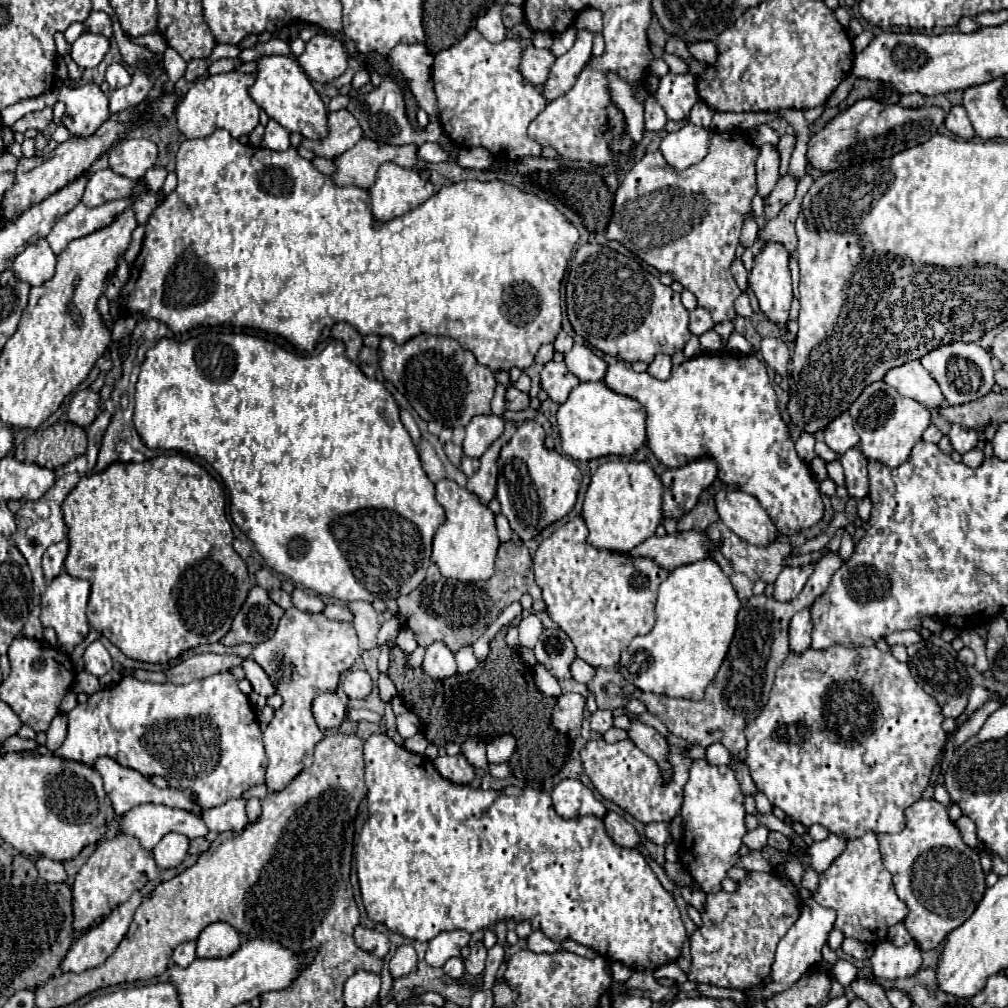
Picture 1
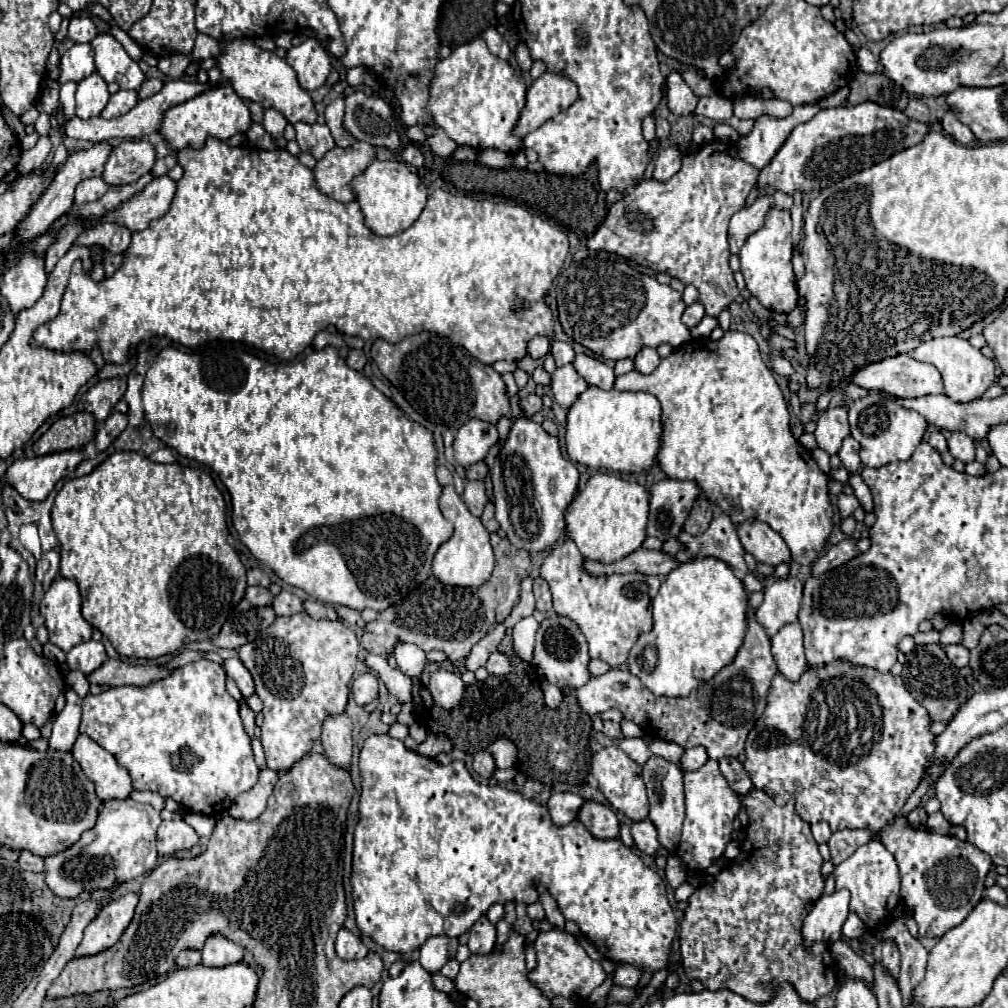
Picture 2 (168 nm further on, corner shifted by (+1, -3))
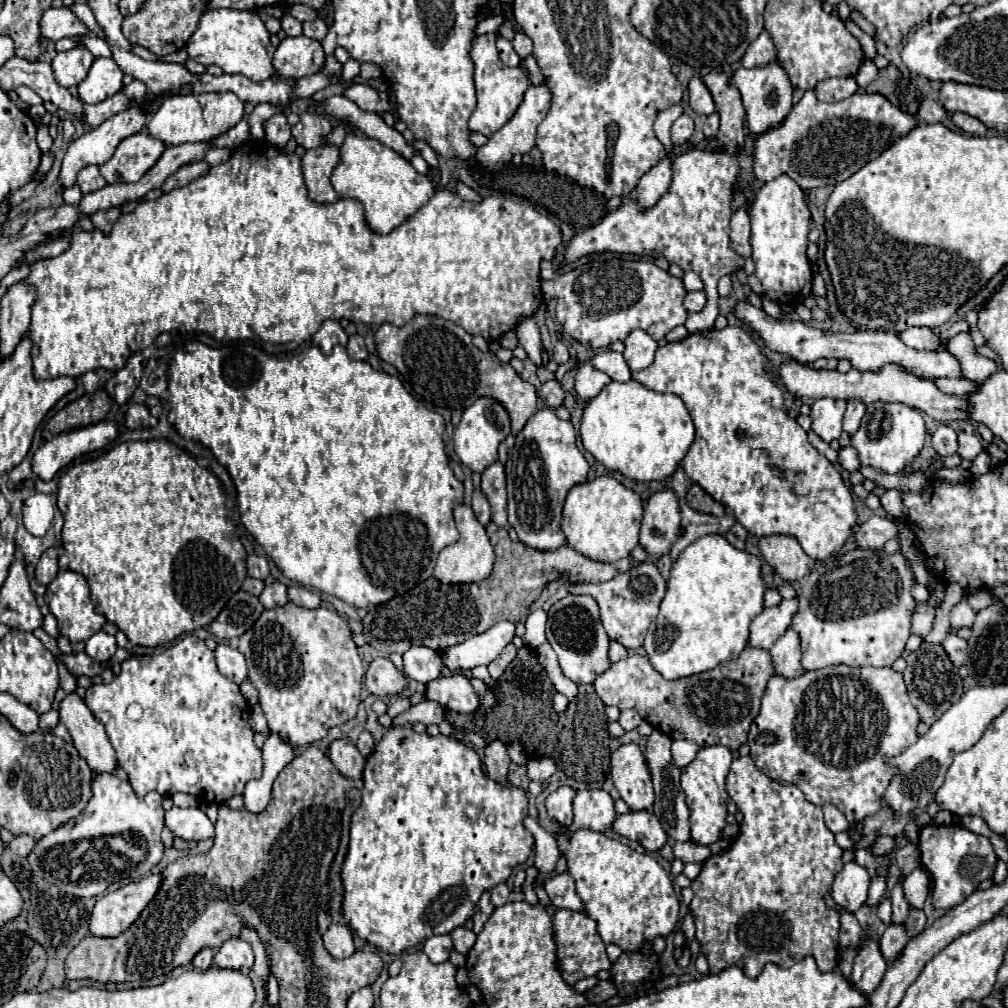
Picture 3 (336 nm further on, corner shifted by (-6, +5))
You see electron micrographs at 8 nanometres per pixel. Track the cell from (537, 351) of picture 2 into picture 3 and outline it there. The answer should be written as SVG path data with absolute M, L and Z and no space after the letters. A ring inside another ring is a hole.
M530 316L528 320L524 320L524 324L520 324L520 328L516 328L518 340L522 344L522 348L526 350L528 358L536 364L542 362L542 338L540 338L540 328L536 324L536 320Z

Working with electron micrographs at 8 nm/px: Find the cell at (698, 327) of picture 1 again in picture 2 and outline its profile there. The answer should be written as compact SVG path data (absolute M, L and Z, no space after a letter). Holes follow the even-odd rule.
M695 302L695 304L691 304L691 306L687 306L687 308L685 308L681 322L683 322L687 328L695 328L695 326L701 322L701 318L703 318L703 316L705 316L703 304L701 304L701 302Z

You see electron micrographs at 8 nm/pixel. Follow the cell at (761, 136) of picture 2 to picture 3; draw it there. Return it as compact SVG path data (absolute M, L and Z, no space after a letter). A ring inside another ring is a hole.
M776 60L768 64L766 68L738 68L732 72L732 84L740 90L742 102L746 108L746 120L748 120L748 134L752 140L762 136L764 132L776 128L782 124L792 110L792 84L788 80L788 74Z

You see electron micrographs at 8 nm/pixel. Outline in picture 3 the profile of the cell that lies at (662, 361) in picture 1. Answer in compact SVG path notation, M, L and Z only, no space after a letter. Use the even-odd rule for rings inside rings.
M636 330L632 332L632 336L628 336L628 340L624 340L624 358L630 366L630 370L644 370L654 362L654 354L658 350L658 344L652 336L648 336L648 332L644 330Z

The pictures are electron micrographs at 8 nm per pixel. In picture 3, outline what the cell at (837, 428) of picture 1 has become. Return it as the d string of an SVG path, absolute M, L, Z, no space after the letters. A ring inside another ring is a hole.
M820 398L812 406L812 430L824 440L838 440L842 434L842 418L846 412L846 400Z

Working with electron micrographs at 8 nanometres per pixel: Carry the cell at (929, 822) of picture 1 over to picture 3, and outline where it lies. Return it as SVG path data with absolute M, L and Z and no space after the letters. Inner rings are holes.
M924 826L918 838L920 864L932 878L932 906L938 910L952 910L960 904L960 892L968 898L976 892L980 880L992 878L996 866L996 852L986 836L978 836L962 826Z

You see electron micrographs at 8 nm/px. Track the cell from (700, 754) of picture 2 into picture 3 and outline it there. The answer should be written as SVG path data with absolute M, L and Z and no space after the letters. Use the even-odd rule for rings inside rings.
M674 740L672 742L672 760L674 760L676 766L684 768L684 766L688 766L696 758L698 750L700 750L700 746L696 742L690 742L690 740Z

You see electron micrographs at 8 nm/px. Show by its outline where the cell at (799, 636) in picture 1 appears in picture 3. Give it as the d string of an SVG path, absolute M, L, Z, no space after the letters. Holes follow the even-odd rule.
M788 628L776 640L776 644L770 648L770 654L772 654L772 660L774 660L776 674L786 676L786 678L796 678L796 676L804 674L804 668L800 664L802 646L800 646L800 636L798 636L796 630Z

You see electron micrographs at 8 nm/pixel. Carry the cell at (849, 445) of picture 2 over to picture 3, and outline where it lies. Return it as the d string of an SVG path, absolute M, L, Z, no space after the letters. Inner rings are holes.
M848 402L848 410L846 410L846 416L844 416L844 432L854 436L854 432L860 426L860 420L864 416L864 410L866 410L866 404L862 404L862 402Z

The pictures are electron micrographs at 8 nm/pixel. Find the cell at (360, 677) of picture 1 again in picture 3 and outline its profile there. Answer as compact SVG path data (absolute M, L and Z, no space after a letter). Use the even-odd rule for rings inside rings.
M376 658L366 670L364 686L370 694L392 696L406 686L406 678L396 670L396 666L388 658Z

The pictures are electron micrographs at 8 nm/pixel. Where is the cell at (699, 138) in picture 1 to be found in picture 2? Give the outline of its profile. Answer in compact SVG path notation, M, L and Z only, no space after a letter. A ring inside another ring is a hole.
M671 146L671 148L665 148L665 150L659 154L657 162L655 162L653 178L665 182L665 180L669 180L679 168L681 168L681 152L679 152L679 148L673 148L673 146Z

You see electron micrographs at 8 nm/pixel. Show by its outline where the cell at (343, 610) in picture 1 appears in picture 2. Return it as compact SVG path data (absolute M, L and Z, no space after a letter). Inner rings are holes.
M303 600L303 608L305 608L305 614L309 614L311 618L337 620L337 612L329 604L323 604L323 602L317 602L317 600Z

